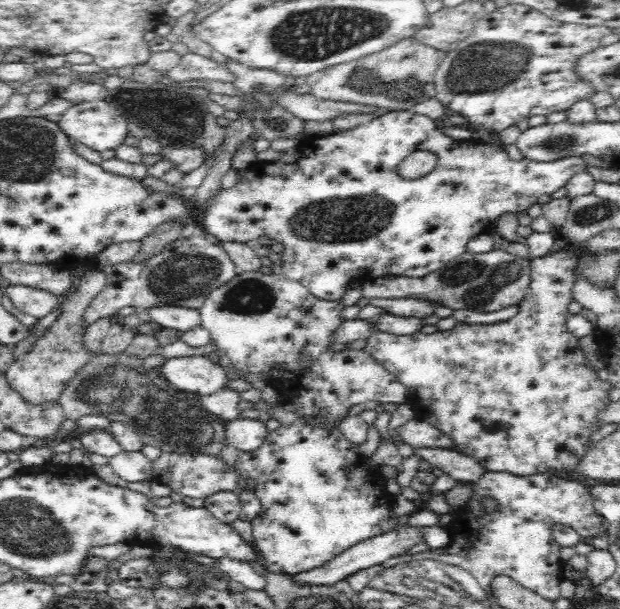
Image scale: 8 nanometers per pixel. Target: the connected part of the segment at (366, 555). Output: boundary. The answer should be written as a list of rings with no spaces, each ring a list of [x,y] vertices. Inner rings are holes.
[[[402,523],[385,534],[379,534],[350,546],[341,554],[324,562],[323,566],[319,568],[294,574],[292,581],[299,586],[334,586],[334,584],[337,584],[340,580],[359,572],[359,570],[365,570],[367,567],[375,566],[382,563],[385,559],[407,554],[406,551],[408,548],[414,544],[419,544],[419,542],[422,542],[420,527],[417,528]]]

